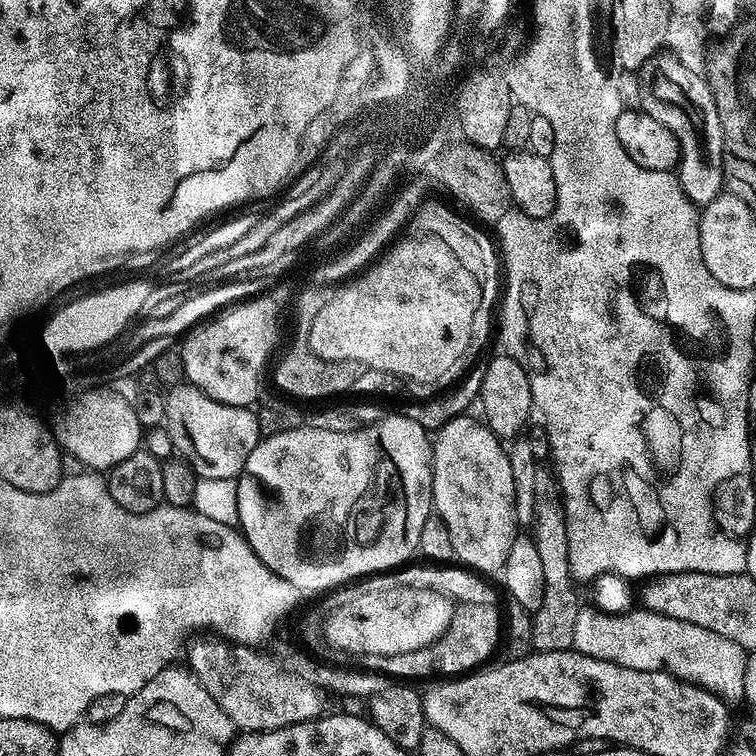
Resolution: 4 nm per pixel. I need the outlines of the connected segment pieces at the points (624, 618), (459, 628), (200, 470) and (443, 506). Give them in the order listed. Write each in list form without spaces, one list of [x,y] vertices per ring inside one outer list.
[[[595,606],[581,607],[578,623],[574,625],[575,651],[586,654],[590,658],[598,658],[602,662],[614,662],[618,666],[626,666],[630,670],[650,670],[651,672],[668,672],[671,676],[678,676],[690,684],[698,684],[723,696],[725,701],[743,701],[742,674],[746,674],[746,650],[738,646],[730,638],[718,635],[710,629],[697,624],[687,624],[669,616],[659,616],[656,612],[647,610],[631,610],[620,615],[601,612]]]
[[[456,604],[452,610],[450,624],[443,634],[426,646],[418,646],[422,656],[414,656],[414,662],[402,662],[396,666],[395,677],[404,682],[432,678],[459,678],[481,666],[487,665],[493,659],[492,651],[502,644],[502,612],[496,604]]]
[[[187,382],[171,385],[164,396],[164,405],[164,424],[172,439],[173,449],[192,467],[197,477],[202,480],[236,480],[246,466],[246,458],[250,458],[254,446],[262,439],[256,412],[252,408],[226,406]]]
[[[463,414],[456,416],[453,420],[446,422],[439,431],[435,433],[434,443],[432,446],[432,506],[435,515],[442,518],[442,522],[446,522],[446,530],[450,530],[450,542],[454,542],[454,550],[456,551],[456,560],[461,565],[467,566],[481,574],[489,574],[488,572],[499,573],[504,567],[507,555],[510,554],[510,548],[518,537],[518,525],[516,522],[516,491],[514,490],[513,471],[510,466],[510,458],[508,457],[509,449],[502,443],[500,437],[495,436],[483,419],[472,417],[472,414]]]

